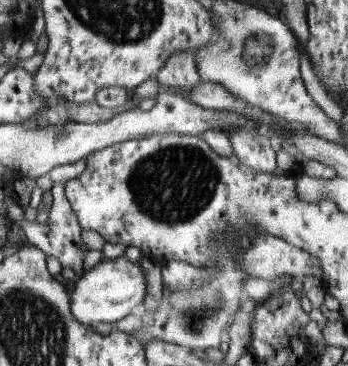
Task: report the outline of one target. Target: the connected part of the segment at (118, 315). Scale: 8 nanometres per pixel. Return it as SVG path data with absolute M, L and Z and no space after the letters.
M125 256L112 260L103 259L91 270L84 271L71 282L72 313L81 324L109 322L115 324L129 316L134 306L144 302L148 290L146 272L138 263L129 261Z

